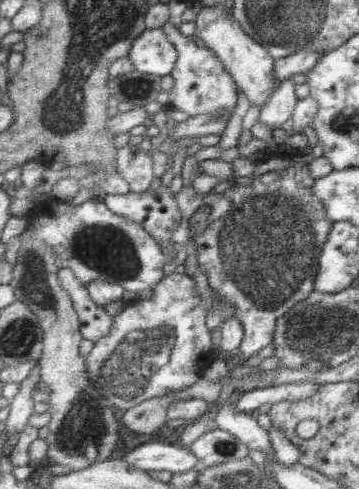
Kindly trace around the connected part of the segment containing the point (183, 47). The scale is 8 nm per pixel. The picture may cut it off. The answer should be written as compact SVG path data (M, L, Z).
M170 19L161 27L178 53L175 67L171 72L174 85L169 91L169 105L172 109L183 111L189 117L218 115L224 112L230 112L231 117L239 100L238 86L218 56L207 46L198 47L192 36L180 33L177 21Z

